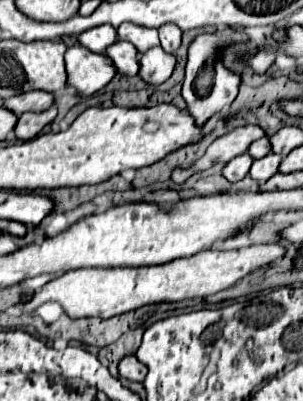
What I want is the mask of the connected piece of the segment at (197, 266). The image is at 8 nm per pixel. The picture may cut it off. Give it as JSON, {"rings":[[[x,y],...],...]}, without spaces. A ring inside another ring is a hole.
{"rings":[[[222,242],[211,249],[204,249],[194,256],[178,258],[158,266],[140,266],[140,268],[82,268],[68,270],[62,276],[44,284],[32,298],[22,304],[16,304],[18,310],[32,314],[44,302],[58,302],[70,318],[110,318],[118,314],[126,314],[138,310],[148,304],[158,302],[180,302],[186,298],[210,296],[220,290],[230,288],[246,274],[278,260],[284,256],[284,248],[280,244],[256,244],[248,248],[218,248]]]}

